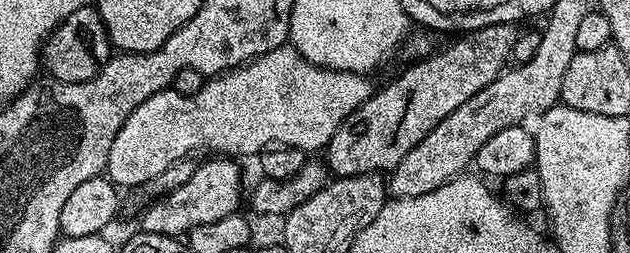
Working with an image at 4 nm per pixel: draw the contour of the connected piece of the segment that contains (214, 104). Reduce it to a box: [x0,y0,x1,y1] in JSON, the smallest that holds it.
[106,45,374,189]

